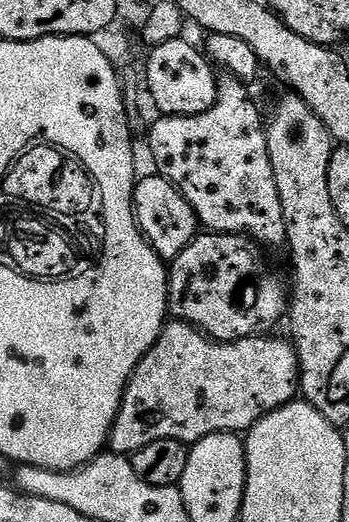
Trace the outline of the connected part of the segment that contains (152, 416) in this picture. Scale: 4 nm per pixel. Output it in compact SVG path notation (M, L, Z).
M169 321L158 336L154 348L150 348L150 352L146 352L146 356L142 356L138 368L130 376L128 387L124 389L124 399L118 408L118 416L114 420L112 431L108 437L108 446L110 447L111 453L131 456L142 448L146 448L146 444L154 444L154 440L178 440L185 444L191 444L211 434L247 432L251 430L255 422L262 420L270 412L282 408L287 402L293 401L298 394L300 356L296 353L295 345L291 341L285 340L283 342L280 338L272 337L276 336L257 336L255 338L234 340L233 342L218 342L216 339L208 337L197 326L191 326L189 322Z

